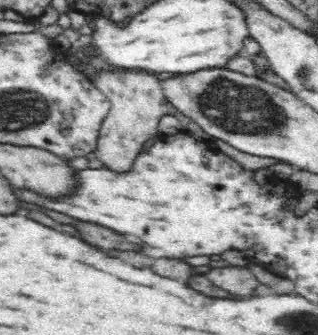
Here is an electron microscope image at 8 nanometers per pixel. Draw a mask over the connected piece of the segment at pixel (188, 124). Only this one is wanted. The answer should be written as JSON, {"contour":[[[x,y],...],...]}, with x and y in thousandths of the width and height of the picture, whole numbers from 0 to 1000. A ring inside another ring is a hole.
{"contour":[[[311,206],[296,218],[289,239],[299,257],[333,284],[346,307],[346,325],[311,385],[296,457],[327,487],[327,499],[340,499],[352,510],[409,510],[415,504],[421,469],[431,469],[434,451],[453,439],[447,421],[500,409],[500,361],[516,343],[547,343],[566,355],[575,391],[613,415],[654,427],[676,415],[616,364],[566,337],[535,304],[522,301],[503,239],[469,212]]]}

